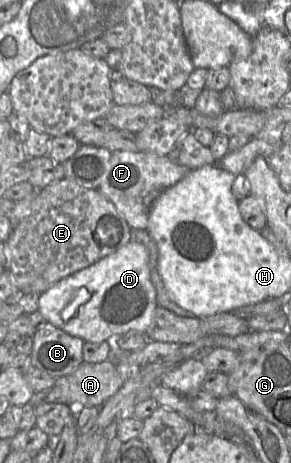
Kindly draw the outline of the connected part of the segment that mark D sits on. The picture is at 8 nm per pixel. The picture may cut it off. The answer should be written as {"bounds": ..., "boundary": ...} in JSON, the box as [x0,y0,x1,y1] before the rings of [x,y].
{"bounds":[38,241,158,343],"boundary":[[[130,241],[113,254],[77,271],[40,294],[38,311],[47,322],[84,342],[100,343],[114,334],[122,335],[130,330],[146,334],[150,329],[158,306],[156,289],[150,278],[148,249],[139,242]]]}

